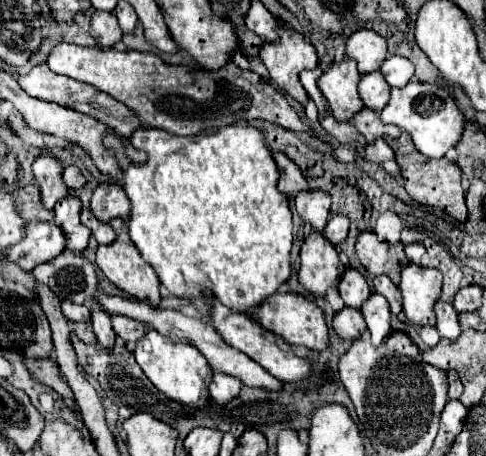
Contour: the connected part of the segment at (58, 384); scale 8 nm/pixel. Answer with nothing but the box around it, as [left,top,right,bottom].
[25,359,73,405]

